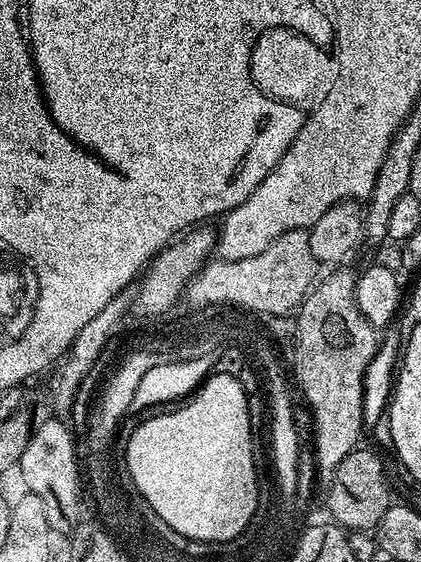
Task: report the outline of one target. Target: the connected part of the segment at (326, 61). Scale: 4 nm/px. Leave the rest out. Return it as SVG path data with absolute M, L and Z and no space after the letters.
M272 28L263 34L255 42L249 59L251 78L257 89L264 96L273 96L277 100L283 100L287 104L304 105L304 100L319 102L331 90L331 86L337 77L337 58L332 51L324 50L322 47L314 47L309 39L300 36L298 32L292 32L290 28Z

